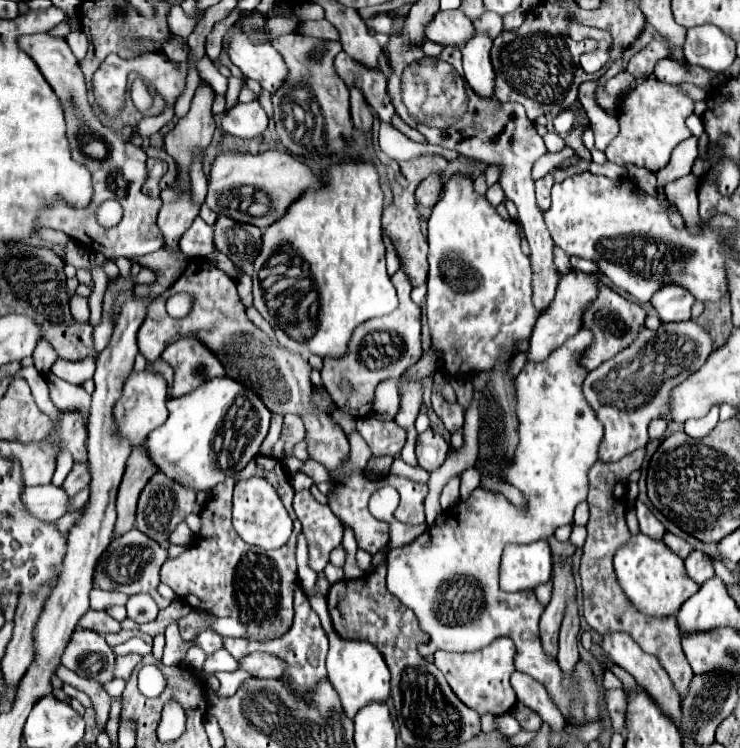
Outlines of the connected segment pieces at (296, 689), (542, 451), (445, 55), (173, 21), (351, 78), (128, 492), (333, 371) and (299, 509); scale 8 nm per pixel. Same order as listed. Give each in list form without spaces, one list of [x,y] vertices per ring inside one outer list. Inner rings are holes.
[[[297,584],[295,588],[295,618],[293,618],[293,626],[291,630],[275,640],[275,642],[247,642],[247,640],[235,640],[235,638],[229,638],[225,640],[229,642],[229,652],[235,656],[235,658],[243,658],[251,652],[267,652],[267,654],[273,654],[277,658],[281,658],[287,668],[285,668],[285,674],[281,676],[281,682],[287,684],[287,688],[295,694],[295,696],[307,696],[309,692],[313,692],[317,688],[317,684],[321,680],[327,678],[327,670],[325,670],[325,656],[327,656],[327,650],[329,650],[329,642],[327,642],[327,634],[323,632],[321,628],[321,620],[317,616],[317,612],[311,608],[303,588]]]
[[[581,328],[545,362],[527,362],[515,378],[521,442],[509,466],[507,482],[525,494],[527,508],[519,510],[503,494],[477,488],[469,500],[459,502],[447,514],[441,528],[429,528],[415,542],[387,554],[387,590],[415,612],[421,630],[429,636],[429,642],[417,646],[421,656],[427,658],[437,650],[473,652],[499,636],[509,636],[517,648],[517,670],[545,686],[567,722],[571,720],[569,702],[573,702],[573,694],[561,688],[561,670],[555,660],[543,654],[539,642],[539,618],[545,606],[533,590],[501,590],[499,562],[509,542],[547,540],[555,528],[571,524],[575,506],[587,498],[587,472],[597,462],[603,434],[603,426],[581,390],[589,374],[581,366],[581,358],[591,342],[593,332]]]
[[[443,48],[443,52],[439,54],[441,60],[449,62],[451,66],[457,68],[457,72],[461,72],[461,52],[457,48]]]
[[[173,6],[171,12],[169,12],[169,28],[171,28],[171,34],[175,36],[183,36],[187,38],[197,26],[197,20],[193,16],[187,16],[181,6]]]
[[[339,52],[335,56],[335,72],[339,74],[339,78],[351,88],[359,88],[369,104],[371,110],[377,112],[377,116],[385,122],[391,122],[393,116],[393,104],[387,96],[387,80],[383,76],[383,72],[379,68],[365,68],[357,62],[353,62],[353,58],[349,58],[345,52]]]
[[[133,446],[133,452],[127,460],[123,482],[121,482],[119,494],[117,494],[117,522],[115,522],[115,530],[113,530],[115,538],[119,538],[121,534],[125,534],[133,528],[139,494],[145,488],[145,482],[149,482],[149,478],[155,472],[157,472],[157,468],[145,454],[145,448]]]
[[[399,270],[391,276],[391,282],[399,296],[397,312],[391,312],[383,318],[373,318],[373,320],[363,322],[353,332],[351,342],[347,346],[347,354],[339,360],[325,358],[325,362],[323,362],[321,378],[323,378],[325,390],[329,392],[333,402],[343,412],[349,412],[353,418],[367,418],[371,414],[371,402],[373,402],[377,384],[381,384],[383,380],[401,376],[423,354],[423,350],[421,350],[421,308],[411,300],[409,278],[405,276],[403,270]],[[343,380],[347,380],[353,390],[349,394],[345,394],[345,398],[343,398],[343,390],[339,386]]]
[[[309,490],[295,492],[293,509],[301,520],[309,548],[309,568],[321,572],[329,564],[329,554],[341,544],[343,524],[327,504],[319,504]]]

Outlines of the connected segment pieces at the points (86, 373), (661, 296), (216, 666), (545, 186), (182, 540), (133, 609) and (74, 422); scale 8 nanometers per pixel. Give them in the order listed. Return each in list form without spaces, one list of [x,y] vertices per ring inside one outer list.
[[[59,358],[53,364],[51,370],[53,370],[55,376],[59,376],[59,378],[71,382],[71,384],[81,386],[85,380],[89,380],[93,376],[93,372],[95,372],[95,360],[87,358],[87,360],[72,362]]]
[[[665,284],[649,302],[657,310],[661,322],[683,322],[691,318],[691,306],[695,298],[689,296],[683,286]]]
[[[221,648],[221,650],[213,652],[213,654],[205,660],[203,670],[205,670],[205,672],[209,672],[209,674],[221,672],[221,670],[233,672],[233,670],[237,670],[237,660],[235,660],[235,658],[233,658],[225,648]]]
[[[541,178],[535,182],[535,190],[537,190],[537,206],[545,212],[549,210],[551,206],[551,184],[553,184],[553,178]]]
[[[181,522],[177,526],[177,530],[171,534],[171,542],[173,544],[189,544],[193,540],[193,532],[189,530],[189,526],[185,522]]]
[[[135,594],[135,596],[131,596],[129,602],[127,602],[127,616],[129,616],[131,620],[135,620],[137,624],[155,620],[157,610],[159,610],[159,608],[157,608],[155,600],[153,600],[149,594]]]
[[[63,412],[59,432],[63,438],[63,448],[69,450],[75,462],[85,462],[85,416],[79,412]]]

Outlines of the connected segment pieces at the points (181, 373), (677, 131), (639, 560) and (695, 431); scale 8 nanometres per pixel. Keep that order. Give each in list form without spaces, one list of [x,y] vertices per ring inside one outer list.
[[[181,338],[179,342],[169,344],[163,350],[161,358],[169,362],[175,370],[175,380],[169,388],[169,398],[185,396],[197,390],[201,382],[225,376],[221,362],[197,338]]]
[[[651,76],[641,86],[637,86],[631,96],[621,100],[617,110],[621,130],[605,150],[607,160],[619,166],[635,164],[647,168],[649,172],[659,172],[669,164],[673,148],[691,136],[689,128],[685,126],[685,118],[689,114],[693,114],[693,100],[681,94],[675,86],[659,82]]]
[[[645,534],[631,536],[631,540],[615,554],[615,574],[629,602],[641,614],[655,618],[677,614],[681,604],[701,588],[701,584],[685,574],[683,560],[677,554],[673,554],[663,542],[655,542]]]
[[[713,406],[713,410],[707,416],[699,418],[699,420],[687,420],[685,434],[689,434],[691,438],[705,438],[715,428],[717,422],[719,422],[719,408]]]

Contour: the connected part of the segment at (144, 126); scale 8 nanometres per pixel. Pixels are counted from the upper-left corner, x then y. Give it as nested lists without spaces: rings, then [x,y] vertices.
[[[167,107],[163,110],[163,114],[153,116],[153,118],[143,118],[143,120],[139,122],[139,134],[141,134],[141,138],[143,138],[142,148],[144,148],[144,150],[150,145],[149,136],[155,134],[155,132],[159,132],[173,117],[174,108]]]

